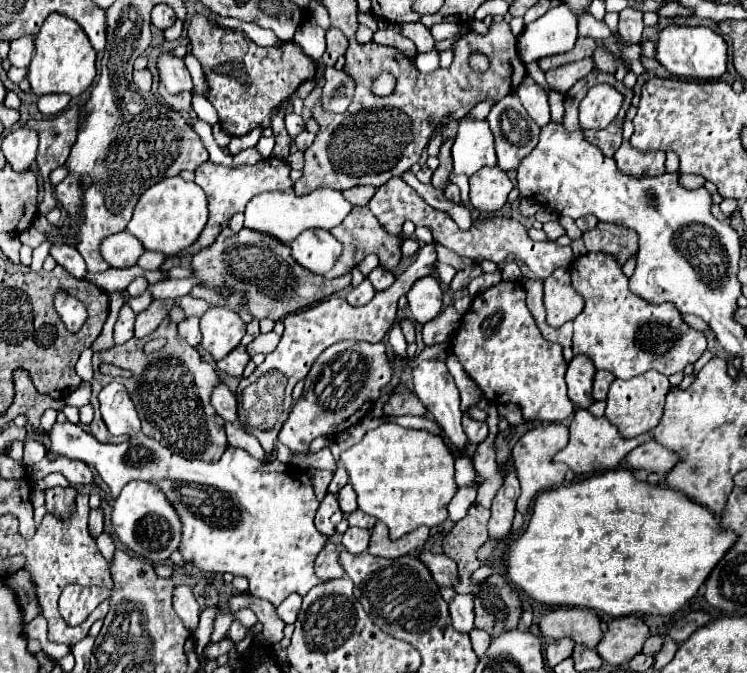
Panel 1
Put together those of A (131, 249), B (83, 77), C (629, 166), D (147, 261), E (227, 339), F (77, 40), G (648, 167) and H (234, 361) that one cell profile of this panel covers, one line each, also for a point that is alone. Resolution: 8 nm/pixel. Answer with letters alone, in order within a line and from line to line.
A
B F
C G
D
E
H

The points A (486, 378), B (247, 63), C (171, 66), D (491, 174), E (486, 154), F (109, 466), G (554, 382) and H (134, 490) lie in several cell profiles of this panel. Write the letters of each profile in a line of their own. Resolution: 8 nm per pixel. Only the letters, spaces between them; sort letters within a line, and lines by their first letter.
A G
B
C
D
E
F
H

